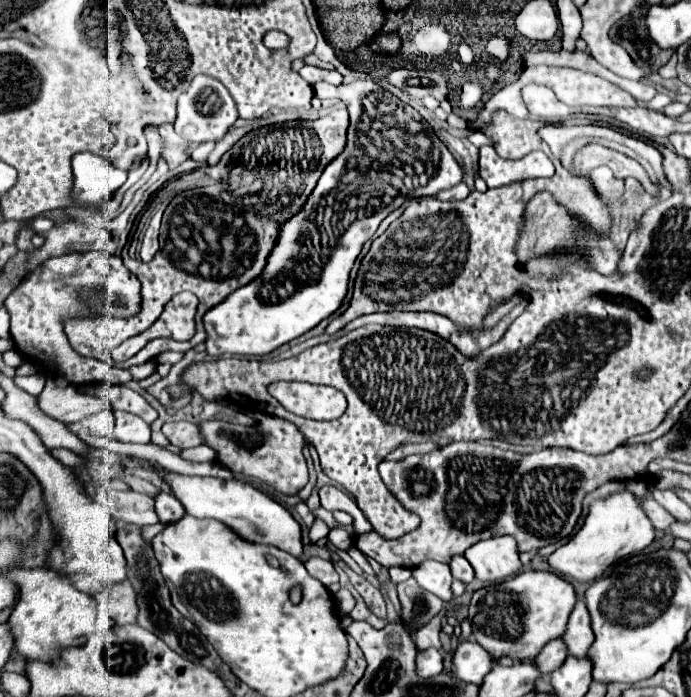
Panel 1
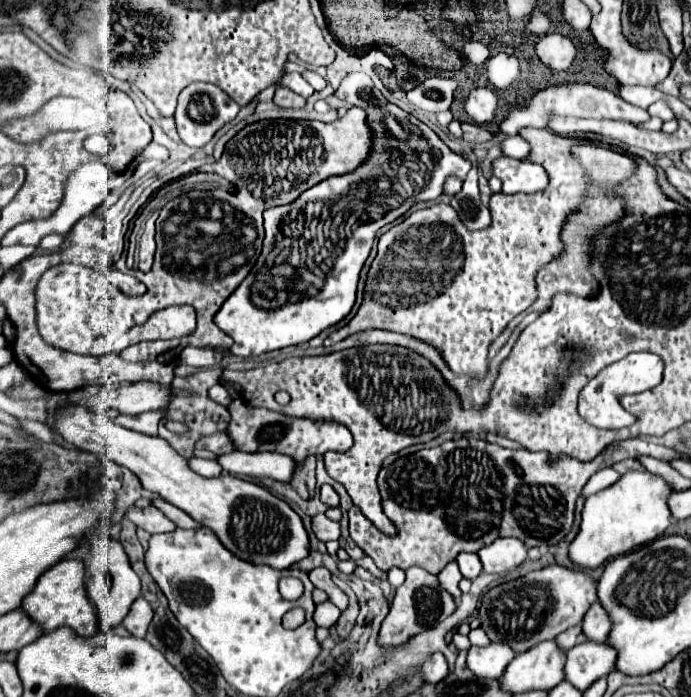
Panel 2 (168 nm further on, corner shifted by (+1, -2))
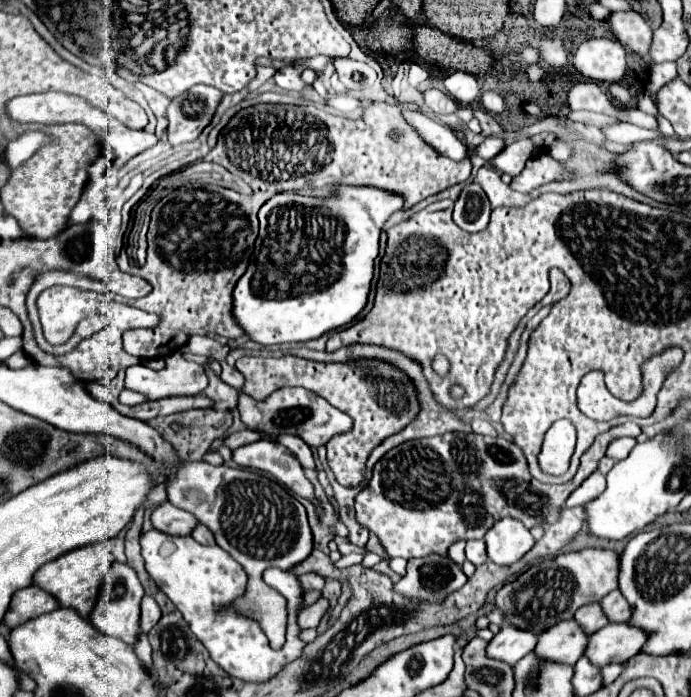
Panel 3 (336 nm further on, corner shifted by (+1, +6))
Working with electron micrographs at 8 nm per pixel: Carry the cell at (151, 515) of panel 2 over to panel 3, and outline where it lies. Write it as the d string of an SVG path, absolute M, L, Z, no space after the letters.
M167 501L153 509L151 523L157 531L169 533L169 535L189 535L193 531L193 527L197 525L197 519L191 513L175 507Z

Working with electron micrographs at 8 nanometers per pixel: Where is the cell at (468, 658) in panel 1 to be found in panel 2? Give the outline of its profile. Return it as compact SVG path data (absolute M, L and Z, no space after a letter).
M489 643L487 647L471 647L467 667L485 679L499 679L513 661L515 651L505 643Z

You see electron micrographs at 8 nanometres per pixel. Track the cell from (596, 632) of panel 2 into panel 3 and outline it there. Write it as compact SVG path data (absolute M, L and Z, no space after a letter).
M617 589L605 595L605 599L601 599L599 605L611 623L625 623L631 617L631 607Z

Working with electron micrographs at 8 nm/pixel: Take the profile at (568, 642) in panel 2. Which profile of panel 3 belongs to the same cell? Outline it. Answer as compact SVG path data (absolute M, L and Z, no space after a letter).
M595 603L595 605L585 605L581 607L577 613L575 613L575 621L579 623L579 627L583 627L583 631L587 635L599 631L601 627L605 627L609 621L605 619L605 615L601 613L601 607Z

